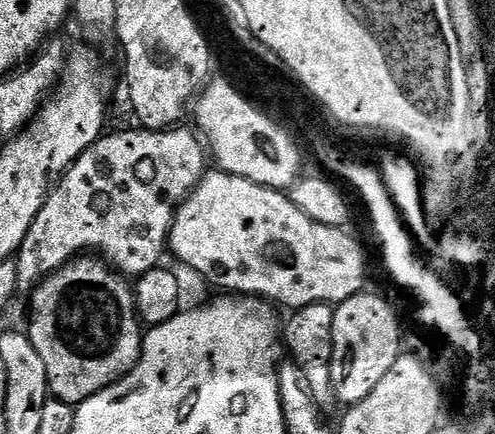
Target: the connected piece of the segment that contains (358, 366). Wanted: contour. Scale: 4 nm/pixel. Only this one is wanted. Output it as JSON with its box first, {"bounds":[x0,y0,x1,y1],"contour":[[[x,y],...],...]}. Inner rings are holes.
{"bounds":[331,293,403,405],"contour":[[[362,293],[336,304],[333,316],[333,356],[331,357],[331,385],[337,403],[352,405],[363,401],[379,381],[383,381],[387,369],[403,354],[401,347],[401,323],[393,307],[377,295]]]}

